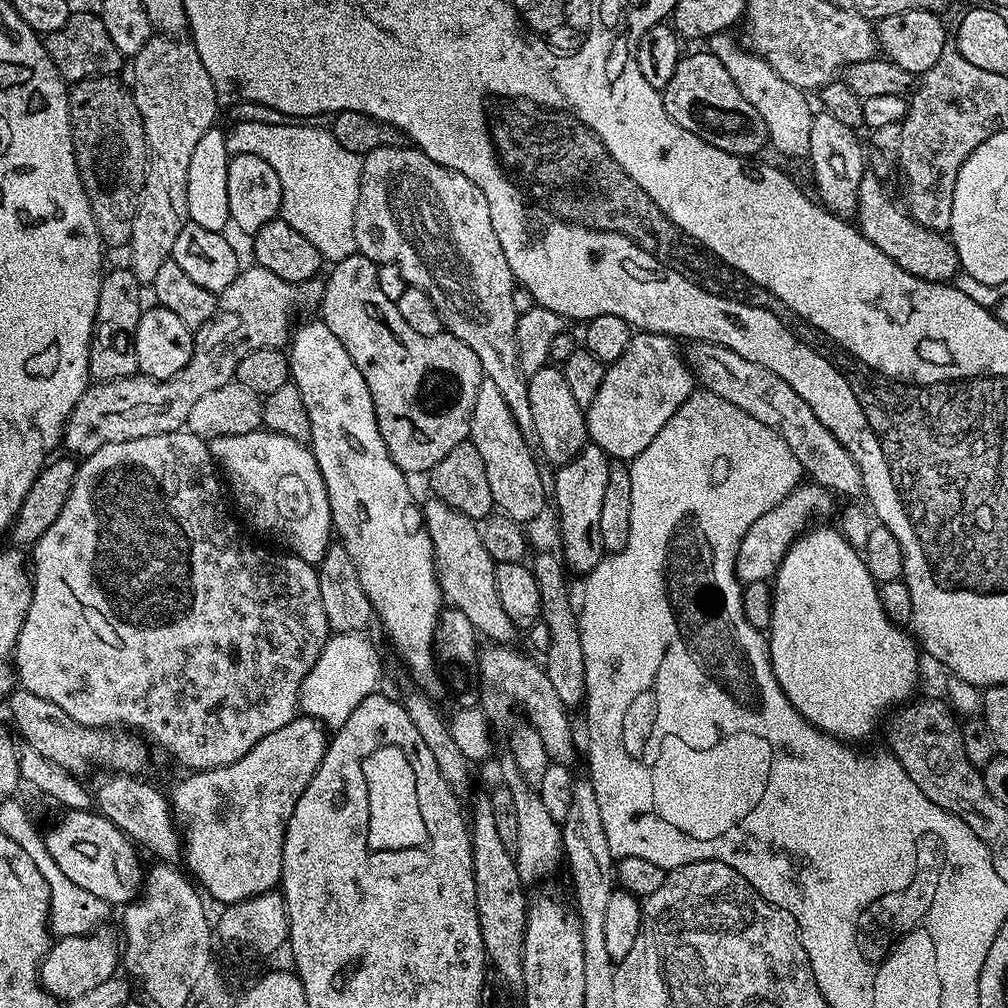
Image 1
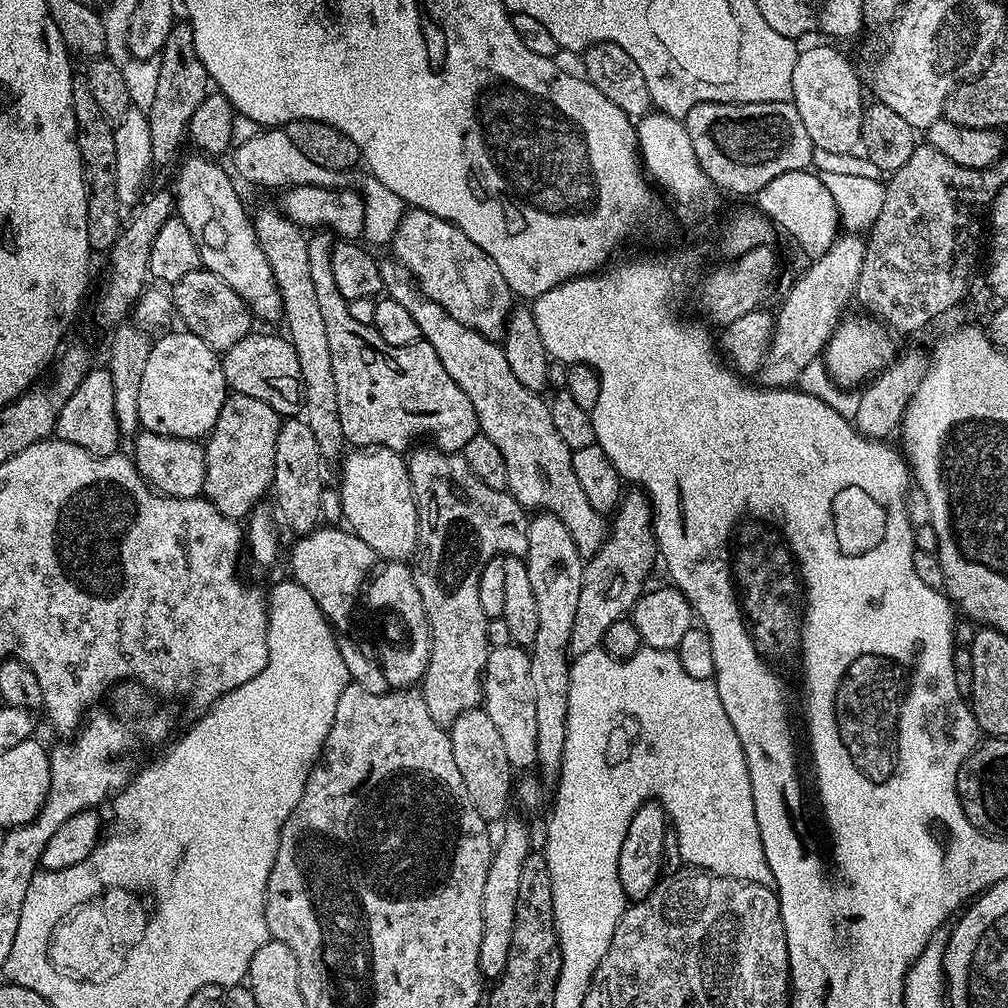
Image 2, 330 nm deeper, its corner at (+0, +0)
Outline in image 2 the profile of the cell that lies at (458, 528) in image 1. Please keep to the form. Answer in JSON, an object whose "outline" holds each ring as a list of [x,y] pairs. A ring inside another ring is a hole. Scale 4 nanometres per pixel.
{"outline":[[[389,448],[352,450],[348,454],[343,457],[344,469],[340,472],[340,512],[344,515],[343,523],[352,535],[362,538],[362,542],[366,542],[366,546],[370,546],[377,557],[384,558],[388,547],[398,547],[400,535],[407,528],[415,529],[418,524],[408,461],[401,453]]]}

